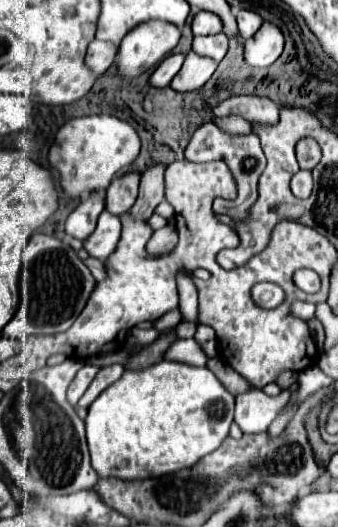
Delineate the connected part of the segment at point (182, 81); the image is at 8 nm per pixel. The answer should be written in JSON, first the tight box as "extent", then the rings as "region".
{"extent":[170,50,216,92],"region":[[[192,50],[186,54],[186,62],[182,64],[182,70],[174,76],[174,80],[170,82],[170,86],[176,92],[192,92],[202,88],[210,76],[216,70],[216,62],[212,58],[206,56],[198,56]]]}

